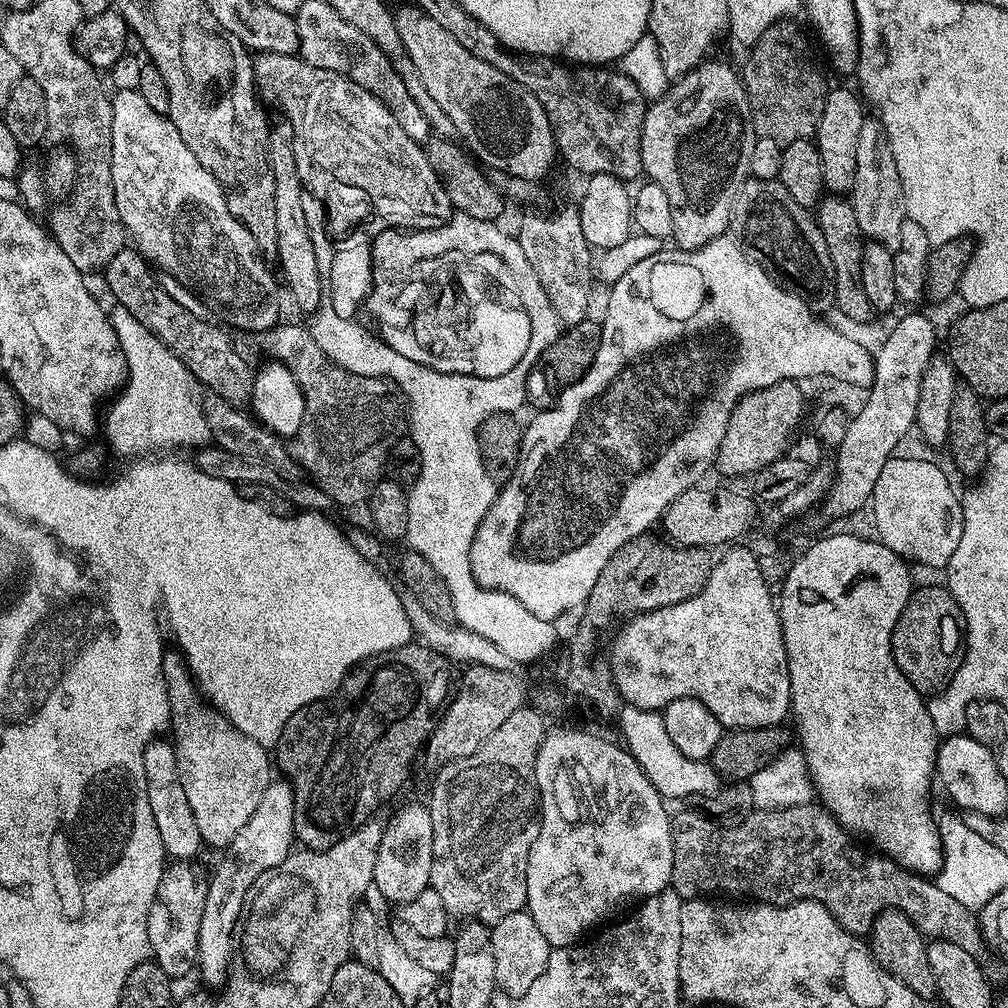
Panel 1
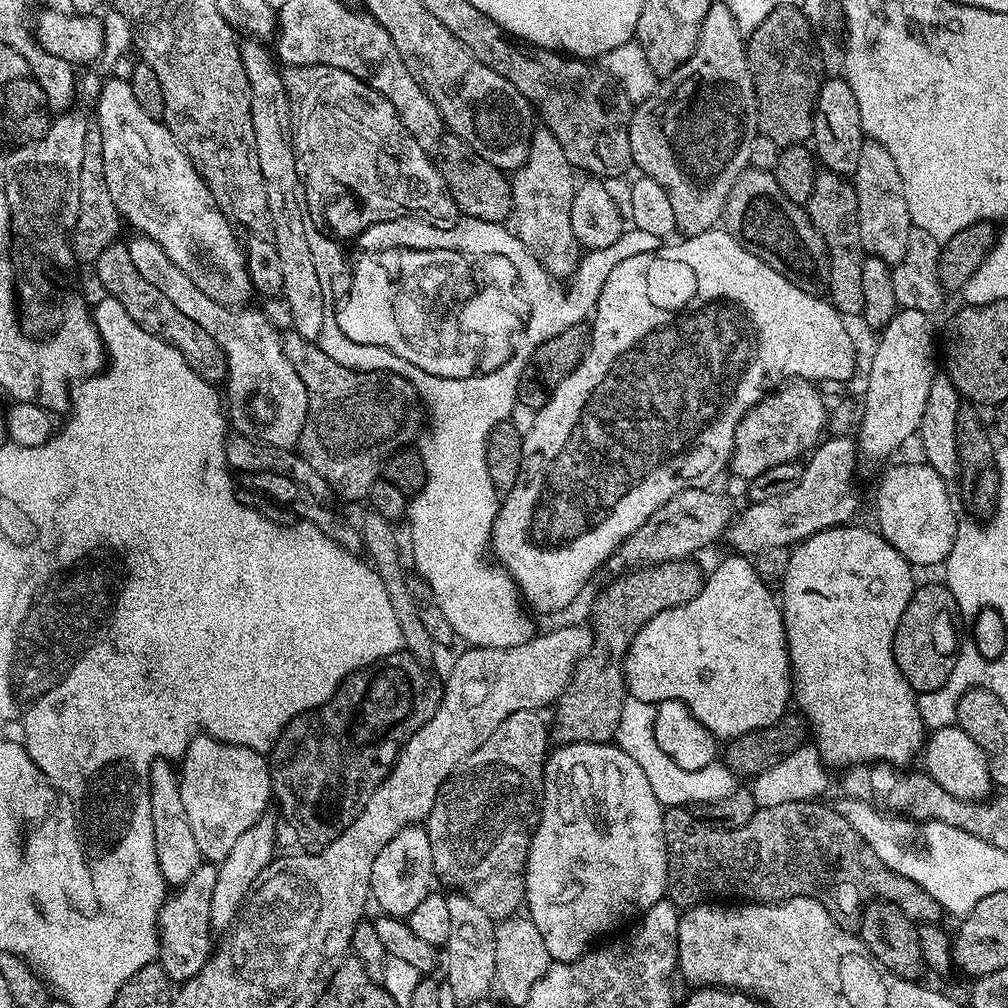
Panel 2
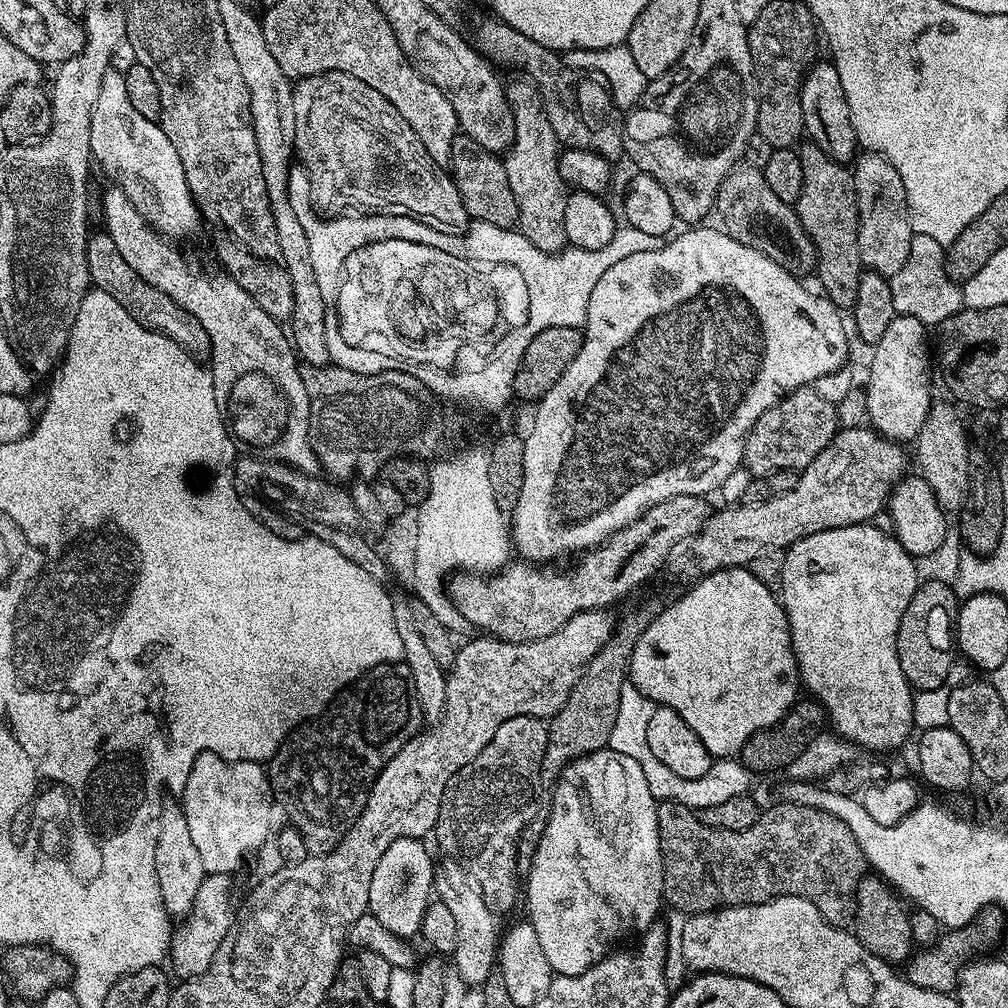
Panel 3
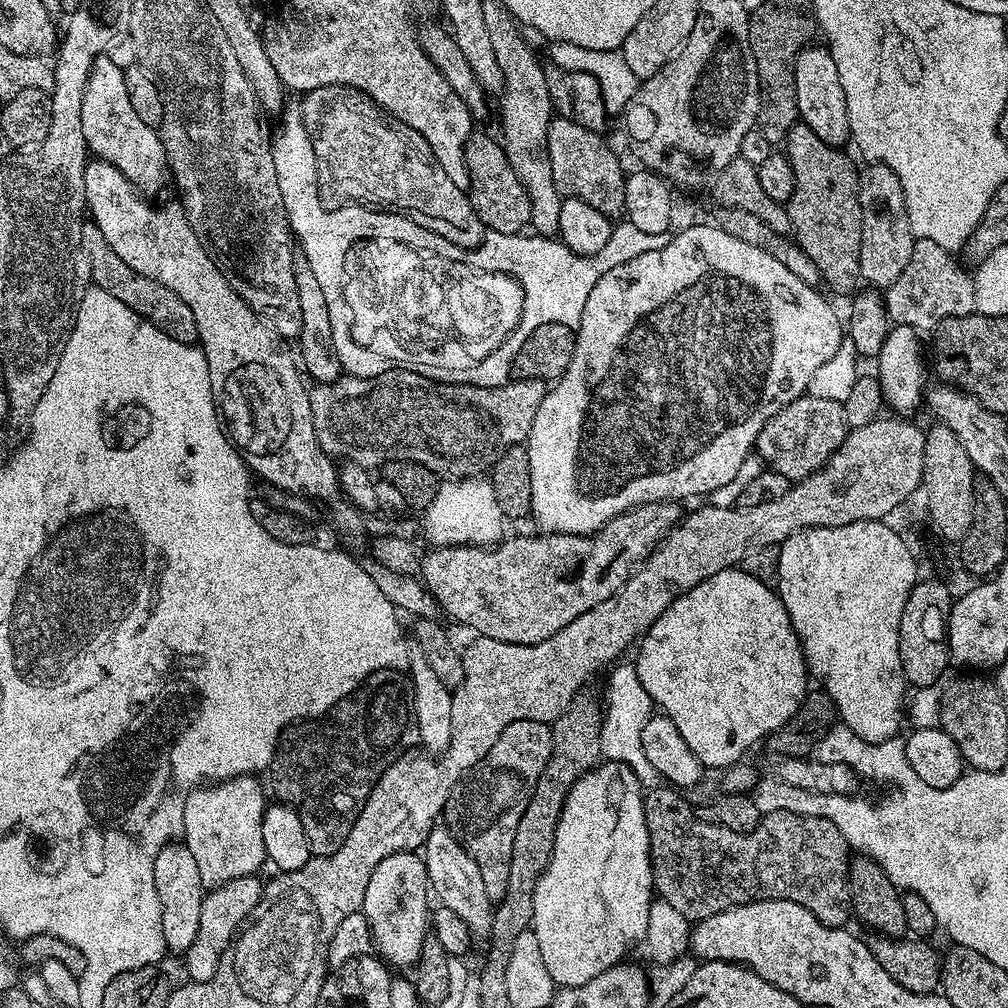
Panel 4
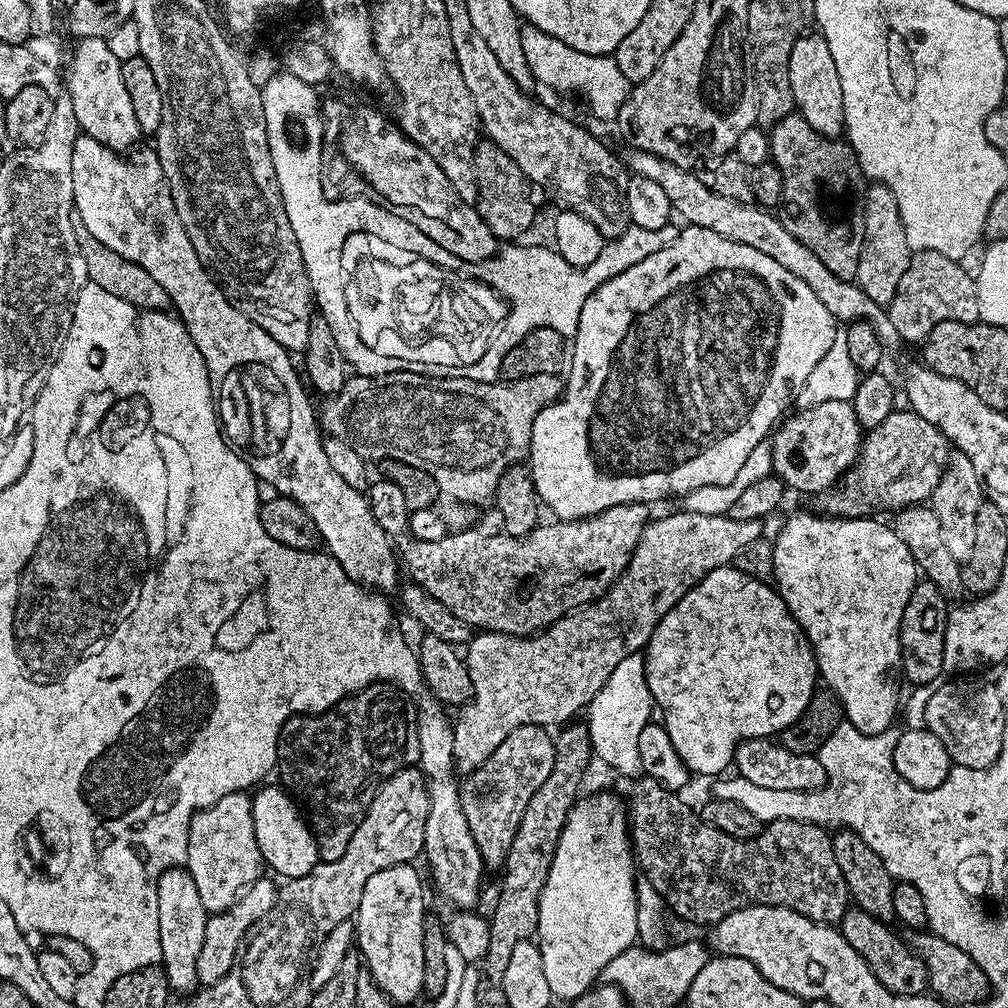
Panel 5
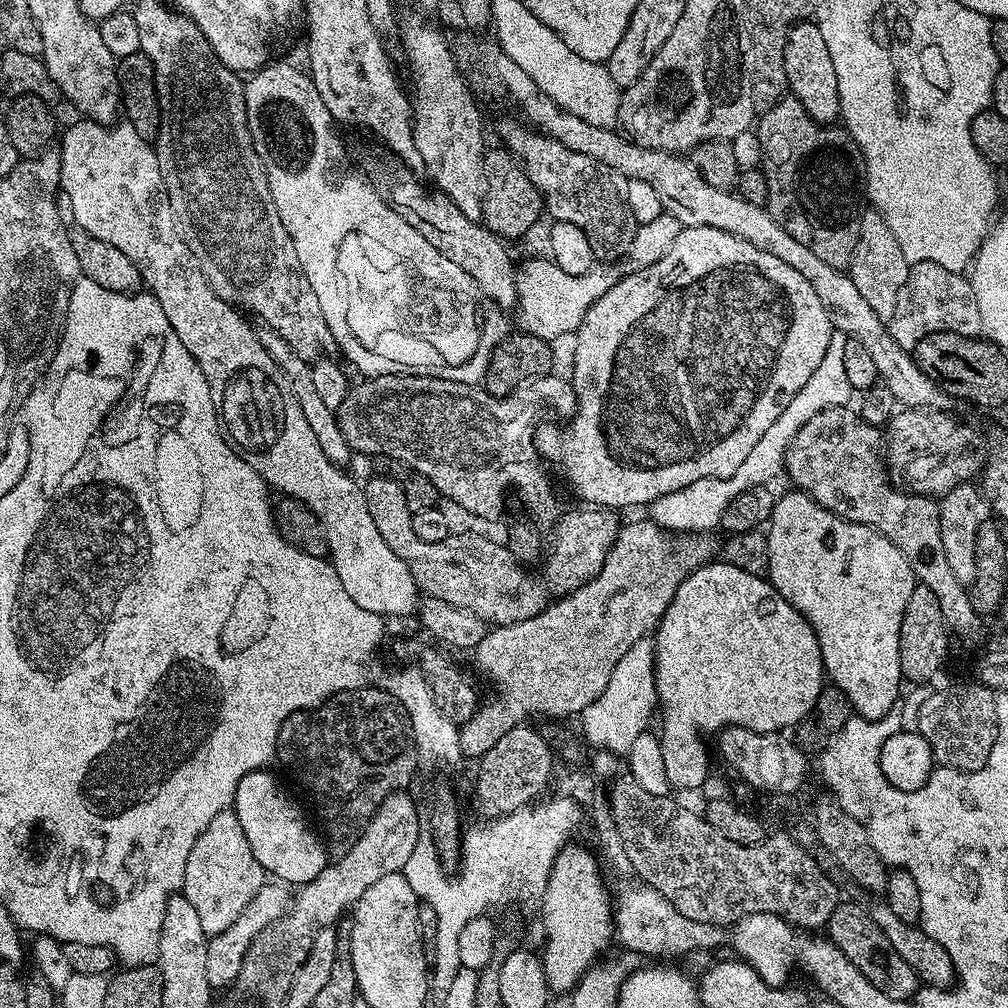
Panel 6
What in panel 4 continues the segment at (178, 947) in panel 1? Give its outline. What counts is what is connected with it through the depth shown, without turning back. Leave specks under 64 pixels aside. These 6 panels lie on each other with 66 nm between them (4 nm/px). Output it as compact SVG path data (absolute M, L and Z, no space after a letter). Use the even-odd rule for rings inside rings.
M259 875L234 878L234 882L226 882L205 895L202 902L202 918L198 921L198 936L194 938L190 950L182 956L189 981L206 982L214 978L218 962L222 962L222 954L230 946L244 921L251 916L254 906L258 906L260 895L264 893L264 884L260 879Z

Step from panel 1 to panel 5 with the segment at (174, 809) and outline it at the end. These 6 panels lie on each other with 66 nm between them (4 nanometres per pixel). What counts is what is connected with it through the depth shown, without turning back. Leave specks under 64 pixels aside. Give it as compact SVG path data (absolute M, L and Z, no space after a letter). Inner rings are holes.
M177 866L166 869L158 878L158 938L162 942L162 958L160 964L168 979L169 989L176 994L192 994L197 991L198 954L202 954L202 938L206 938L206 922L210 913L202 906L202 898L198 898L198 886L194 886L194 878L187 867Z

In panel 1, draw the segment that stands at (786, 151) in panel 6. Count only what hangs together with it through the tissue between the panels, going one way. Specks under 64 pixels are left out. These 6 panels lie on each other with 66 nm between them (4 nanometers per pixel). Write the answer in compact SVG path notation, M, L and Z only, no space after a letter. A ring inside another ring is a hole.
M840 194L825 195L818 205L818 223L822 230L822 238L826 238L826 250L830 250L830 258L836 271L835 307L840 308L841 314L849 316L854 323L864 324L874 316L874 309L870 306L866 290L862 290L864 244L851 199Z

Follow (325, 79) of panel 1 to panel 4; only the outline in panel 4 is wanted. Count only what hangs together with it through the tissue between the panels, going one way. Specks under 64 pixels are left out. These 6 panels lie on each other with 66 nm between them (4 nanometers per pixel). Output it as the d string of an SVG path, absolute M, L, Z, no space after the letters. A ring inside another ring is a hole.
M345 84L322 86L318 90L307 93L303 97L303 100L304 104L301 103L299 105L299 110L304 116L306 130L312 136L312 145L314 146L314 154L316 155L316 185L320 188L320 203L325 208L343 208L349 202L355 202L361 206L371 206L377 210L397 212L400 216L404 216L408 222L418 225L420 229L442 235L443 238L449 239L460 250L477 248L484 240L484 233L486 231L484 223L478 218L478 214L474 210L471 200L468 198L467 191L454 186L454 181L443 172L442 166L438 166L438 158L434 158L430 146L426 146L426 138L422 138L422 134L418 134L418 130L414 130L410 126L403 124L402 121L389 116L365 92L360 92L357 88L348 88Z

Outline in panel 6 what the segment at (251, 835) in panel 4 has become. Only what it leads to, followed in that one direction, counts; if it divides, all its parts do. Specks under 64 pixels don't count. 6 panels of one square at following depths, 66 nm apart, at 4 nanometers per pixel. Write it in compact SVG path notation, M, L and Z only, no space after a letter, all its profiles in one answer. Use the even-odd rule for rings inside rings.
M229 810L218 814L194 842L190 858L186 858L182 895L190 902L190 906L194 906L194 911L202 922L202 930L211 938L222 934L222 930L226 930L228 926L234 926L234 922L244 913L254 894L262 890L265 882L264 867L258 862L258 858L254 858L254 850L250 850L250 842L246 842L246 834L242 834L242 822L238 822L235 811Z

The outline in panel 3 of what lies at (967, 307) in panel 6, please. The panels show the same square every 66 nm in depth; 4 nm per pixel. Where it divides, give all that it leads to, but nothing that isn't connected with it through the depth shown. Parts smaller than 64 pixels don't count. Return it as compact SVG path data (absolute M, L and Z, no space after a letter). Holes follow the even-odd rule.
M921 232L913 235L906 263L888 281L897 315L909 315L927 326L938 326L965 307L963 287L948 278L945 251L945 245L939 244L933 236Z

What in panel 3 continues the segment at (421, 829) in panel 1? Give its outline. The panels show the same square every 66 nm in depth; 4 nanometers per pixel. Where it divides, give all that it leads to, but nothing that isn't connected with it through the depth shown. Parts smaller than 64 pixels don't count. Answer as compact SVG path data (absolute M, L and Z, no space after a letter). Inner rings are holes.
M398 838L390 842L386 854L382 854L378 866L374 866L374 878L370 878L368 911L395 936L412 938L419 933L426 906L434 896L434 859L424 843L423 839L414 838Z

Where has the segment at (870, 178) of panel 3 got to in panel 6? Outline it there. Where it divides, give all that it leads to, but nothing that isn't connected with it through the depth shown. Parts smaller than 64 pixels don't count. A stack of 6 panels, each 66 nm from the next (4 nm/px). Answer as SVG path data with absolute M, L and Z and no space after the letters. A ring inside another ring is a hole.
M868 210L860 218L860 237L858 246L854 250L854 258L850 265L850 275L854 286L858 286L862 298L874 309L874 314L882 321L889 321L894 314L894 305L898 303L898 290L908 277L910 261L902 254L902 246L898 246L898 238L886 226L882 214L875 210Z

